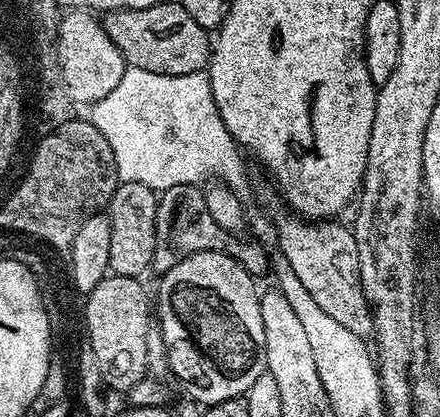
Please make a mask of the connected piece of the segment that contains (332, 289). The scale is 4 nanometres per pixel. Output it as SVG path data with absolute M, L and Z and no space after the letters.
M293 212L277 215L274 218L274 227L278 230L277 247L280 252L292 264L292 272L299 277L300 284L312 292L312 300L332 316L332 320L344 324L350 332L356 332L363 340L369 339L374 333L374 313L370 310L370 305L366 303L364 288L360 280L360 252L356 252L356 240L353 229L349 225L341 226L338 220L307 220Z

